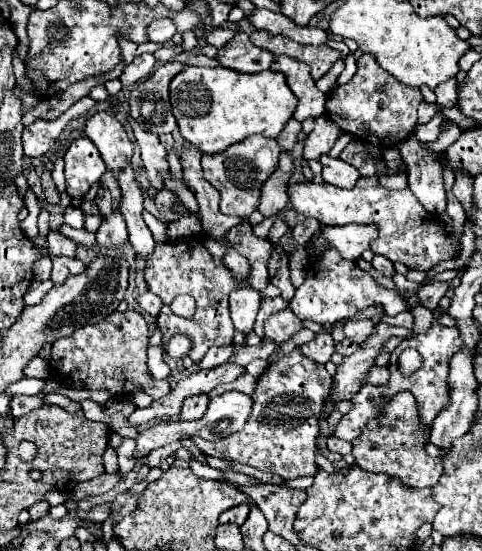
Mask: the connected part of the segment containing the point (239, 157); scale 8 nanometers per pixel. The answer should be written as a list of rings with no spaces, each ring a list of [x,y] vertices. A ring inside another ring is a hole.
[[[263,134],[249,136],[243,142],[237,142],[225,148],[221,154],[203,154],[203,174],[205,180],[221,194],[221,212],[227,216],[247,218],[259,206],[259,196],[265,180],[273,174],[279,162],[281,148],[275,138]]]

